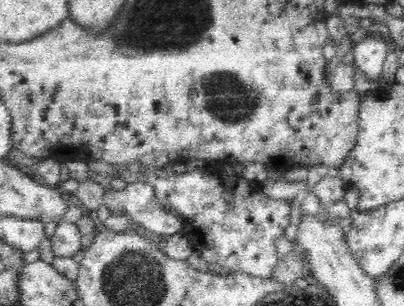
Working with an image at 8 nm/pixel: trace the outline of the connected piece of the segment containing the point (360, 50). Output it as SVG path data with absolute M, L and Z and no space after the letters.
M369 35L360 44L352 47L349 58L356 63L368 80L378 79L382 74L382 66L388 56L388 38L380 35Z

